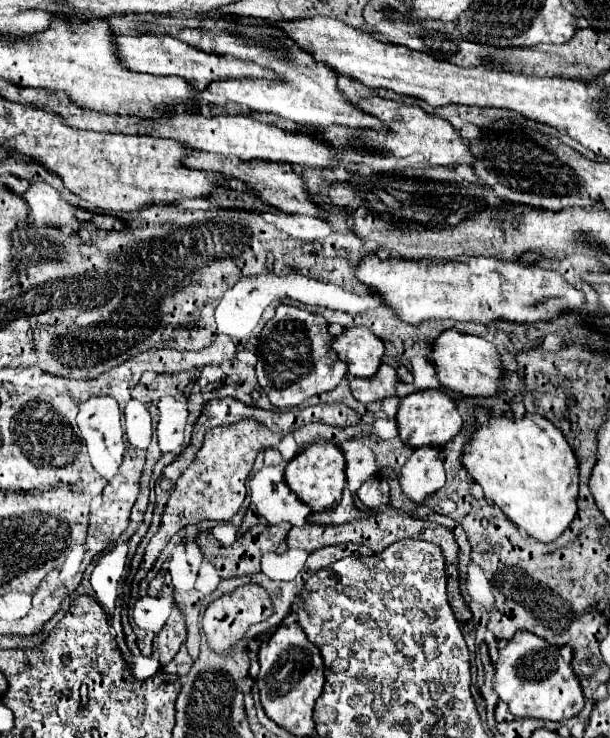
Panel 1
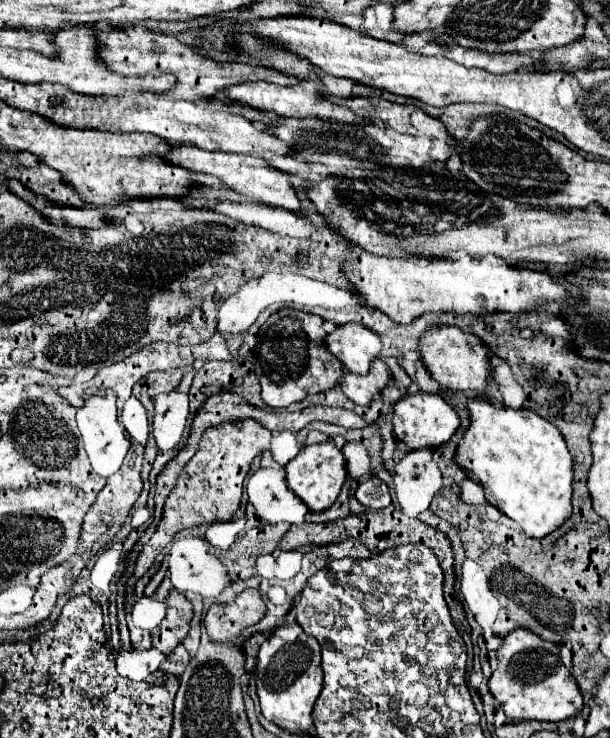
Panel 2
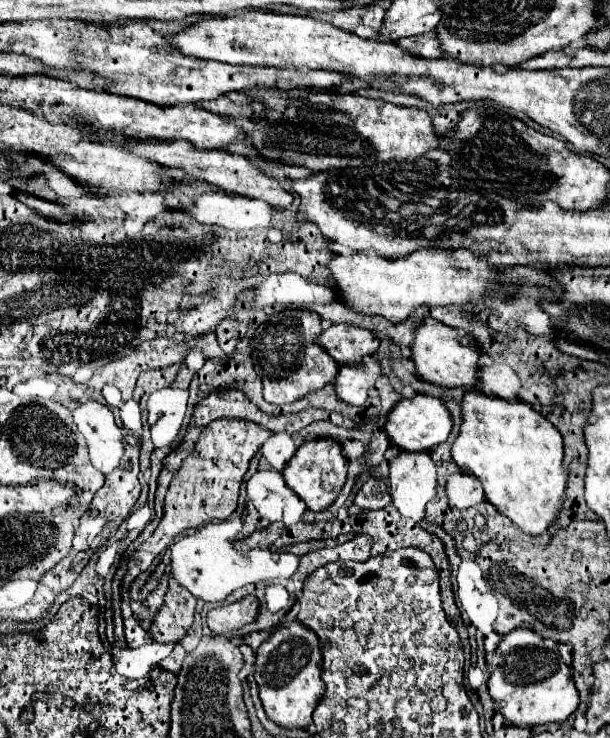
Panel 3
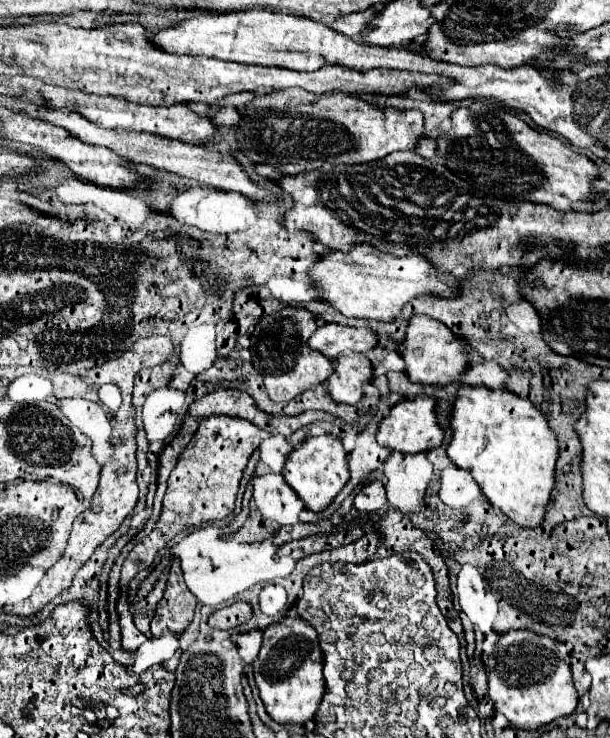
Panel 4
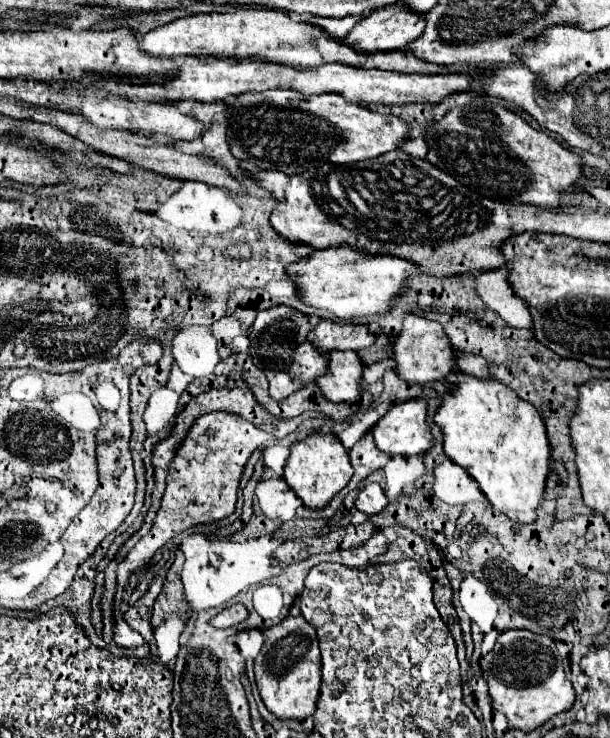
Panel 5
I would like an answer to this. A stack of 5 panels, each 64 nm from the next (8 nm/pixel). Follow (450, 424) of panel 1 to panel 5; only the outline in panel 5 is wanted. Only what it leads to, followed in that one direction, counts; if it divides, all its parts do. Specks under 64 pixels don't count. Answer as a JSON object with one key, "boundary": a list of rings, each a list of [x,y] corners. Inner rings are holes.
{"boundary":[[[408,400],[392,408],[372,428],[376,448],[388,456],[416,456],[432,448],[426,424],[426,400]]]}

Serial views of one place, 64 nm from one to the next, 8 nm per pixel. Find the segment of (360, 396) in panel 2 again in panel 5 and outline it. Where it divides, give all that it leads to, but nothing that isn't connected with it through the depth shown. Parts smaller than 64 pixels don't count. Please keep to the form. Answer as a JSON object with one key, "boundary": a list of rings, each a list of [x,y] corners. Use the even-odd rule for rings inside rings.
{"boundary":[[[352,350],[328,352],[328,372],[316,378],[324,398],[332,402],[352,402],[360,396],[360,376],[364,364]]]}

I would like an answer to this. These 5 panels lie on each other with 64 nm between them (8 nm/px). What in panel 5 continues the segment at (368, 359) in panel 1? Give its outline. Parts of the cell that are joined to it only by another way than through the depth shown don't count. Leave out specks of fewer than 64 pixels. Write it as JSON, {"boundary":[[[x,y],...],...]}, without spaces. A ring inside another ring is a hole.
{"boundary":[[[320,320],[318,326],[312,328],[308,340],[320,348],[320,352],[330,350],[360,350],[374,342],[374,334],[368,332],[366,324],[346,324],[346,322],[332,322]]]}

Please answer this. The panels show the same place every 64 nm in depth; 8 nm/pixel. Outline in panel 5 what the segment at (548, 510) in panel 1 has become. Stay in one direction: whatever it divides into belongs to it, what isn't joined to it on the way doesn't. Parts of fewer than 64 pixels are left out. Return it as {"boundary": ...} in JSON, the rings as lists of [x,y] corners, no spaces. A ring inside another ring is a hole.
{"boundary":[[[456,370],[454,374],[456,388],[452,386],[452,390],[442,398],[434,414],[434,422],[444,434],[446,456],[458,466],[462,466],[480,484],[480,490],[486,494],[494,508],[502,510],[514,522],[534,522],[536,508],[544,498],[544,486],[550,464],[548,438],[544,436],[544,422],[540,420],[540,414],[536,412],[536,408],[532,408],[532,404],[520,400],[512,388],[508,388],[496,378],[476,378],[460,370]]]}

